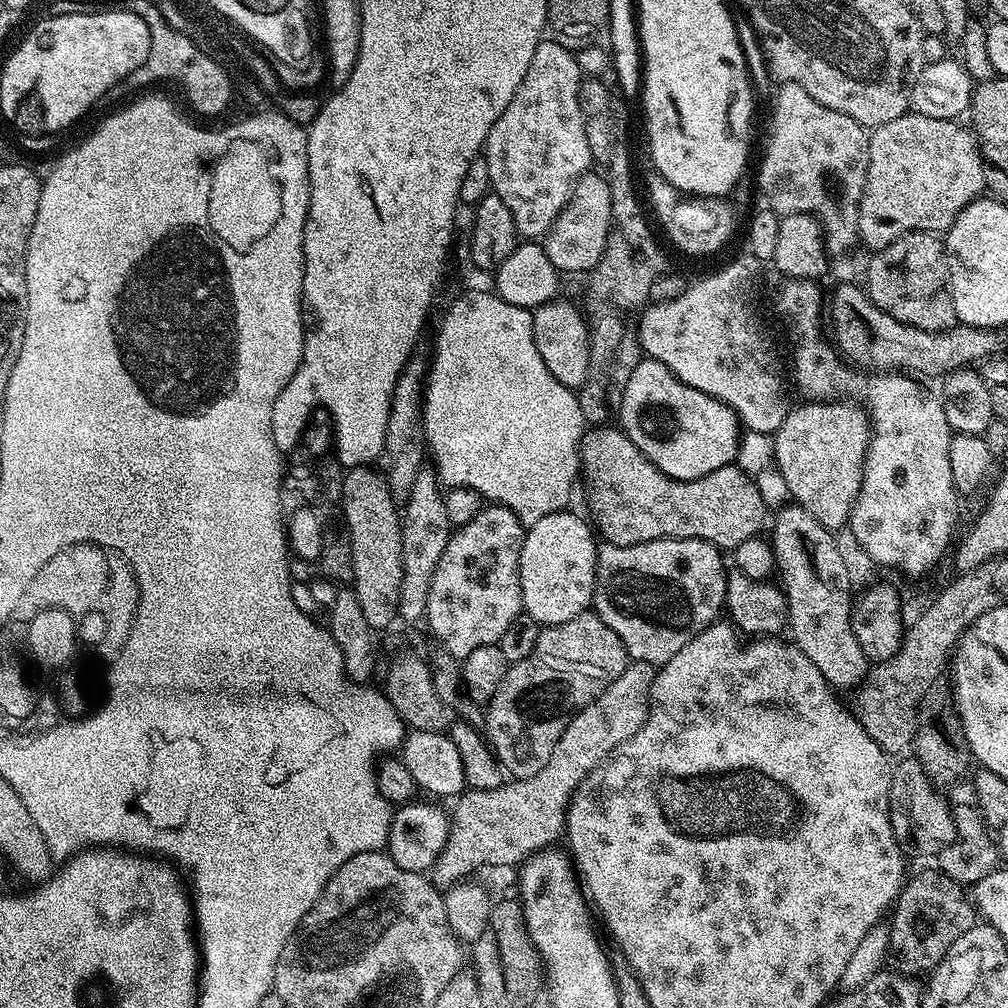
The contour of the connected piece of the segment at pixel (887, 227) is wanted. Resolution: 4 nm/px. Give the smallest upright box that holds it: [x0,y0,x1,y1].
[858,111,985,250]

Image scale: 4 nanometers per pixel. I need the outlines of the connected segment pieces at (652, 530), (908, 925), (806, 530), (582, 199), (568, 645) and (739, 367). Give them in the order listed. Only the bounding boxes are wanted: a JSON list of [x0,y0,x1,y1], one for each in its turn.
[[580,426,764,550],[890,870,978,974],[770,502,870,689],[542,170,612,274],[482,610,629,780],[635,254,790,434]]

